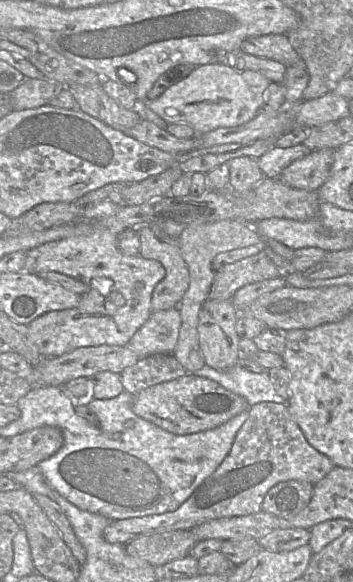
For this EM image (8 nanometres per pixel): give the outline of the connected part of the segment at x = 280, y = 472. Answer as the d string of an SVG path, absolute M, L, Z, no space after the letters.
M259 402L249 407L248 417L222 463L178 509L163 514L111 520L104 530L104 539L124 545L141 535L190 530L214 519L255 514L262 510L266 493L276 484L299 480L315 485L334 467L331 459L308 443L286 403Z

